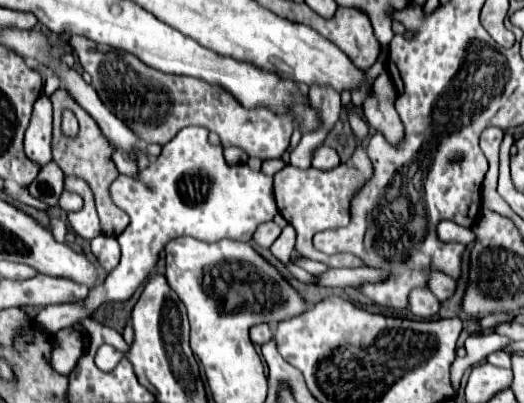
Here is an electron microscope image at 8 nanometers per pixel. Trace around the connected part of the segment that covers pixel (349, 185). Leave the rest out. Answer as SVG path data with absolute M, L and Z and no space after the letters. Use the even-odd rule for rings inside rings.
M359 147L353 153L351 159L347 159L345 163L337 165L331 171L317 171L313 167L309 167L305 171L305 169L297 169L293 165L287 165L273 177L275 179L273 193L275 193L279 213L285 217L287 223L291 223L295 227L295 231L297 231L297 245L295 247L305 257L309 257L313 261L327 263L331 267L351 267L351 269L355 269L355 267L365 265L359 257L355 257L351 253L325 255L325 253L315 251L313 235L319 233L319 231L325 231L325 229L345 227L345 225L351 223L351 199L371 179L371 175L373 175L373 163L367 157L365 149Z

